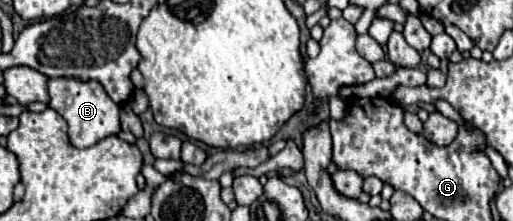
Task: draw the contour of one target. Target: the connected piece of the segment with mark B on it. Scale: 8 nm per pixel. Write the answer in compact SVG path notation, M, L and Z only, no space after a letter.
M51 78L49 80L49 106L59 112L69 124L69 140L75 148L89 148L99 140L119 134L119 106L107 96L99 82L81 82L73 78Z

